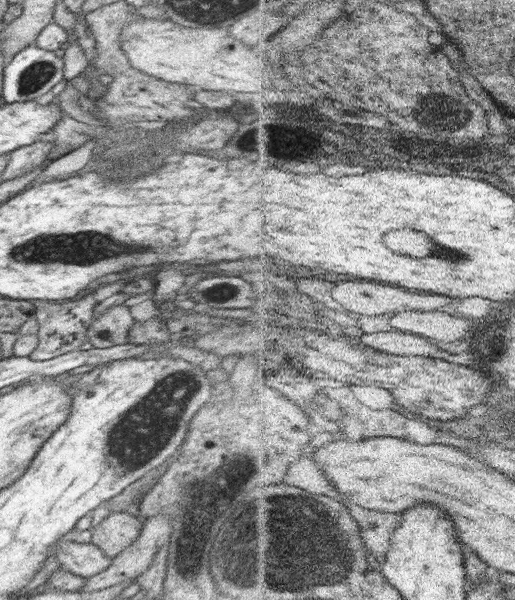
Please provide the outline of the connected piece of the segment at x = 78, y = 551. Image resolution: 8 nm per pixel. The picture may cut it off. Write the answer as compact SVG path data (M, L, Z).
M78 541L56 542L50 554L76 576L94 576L112 562L112 557L106 556L95 544Z

